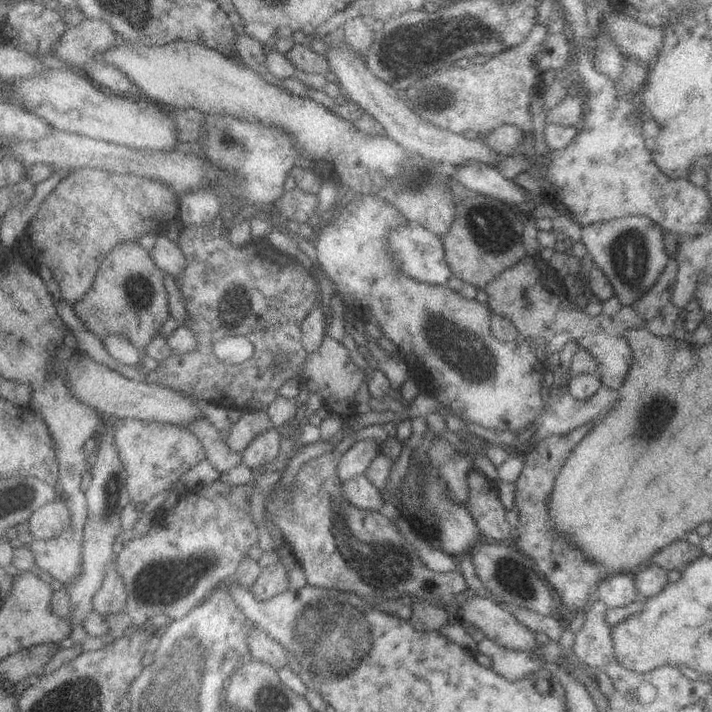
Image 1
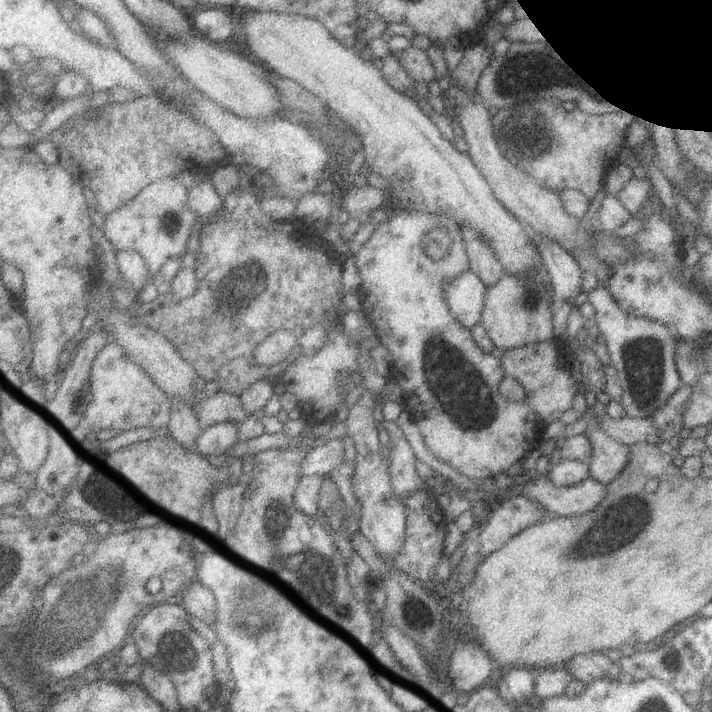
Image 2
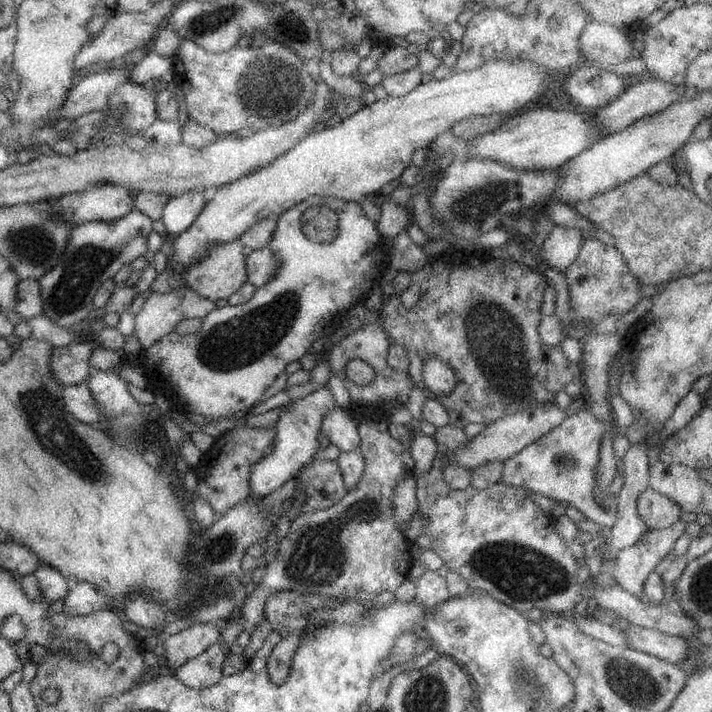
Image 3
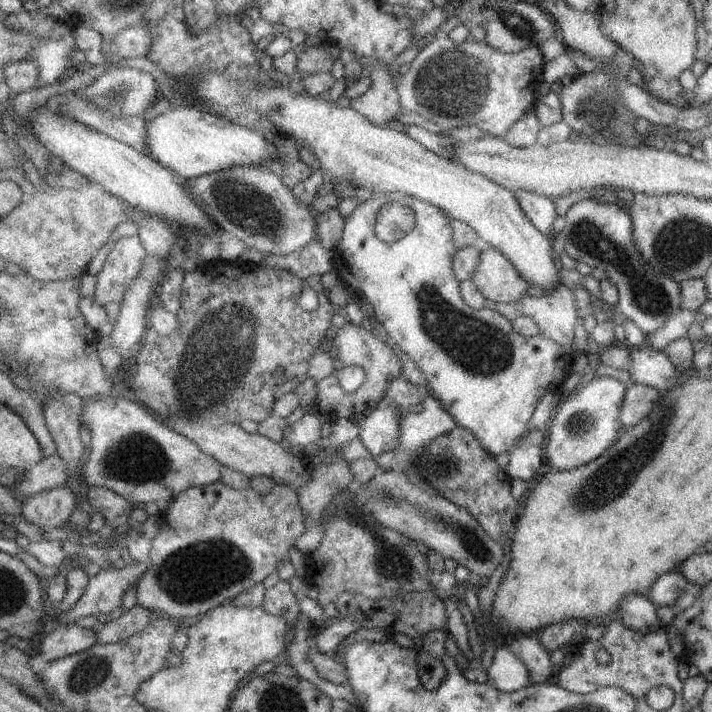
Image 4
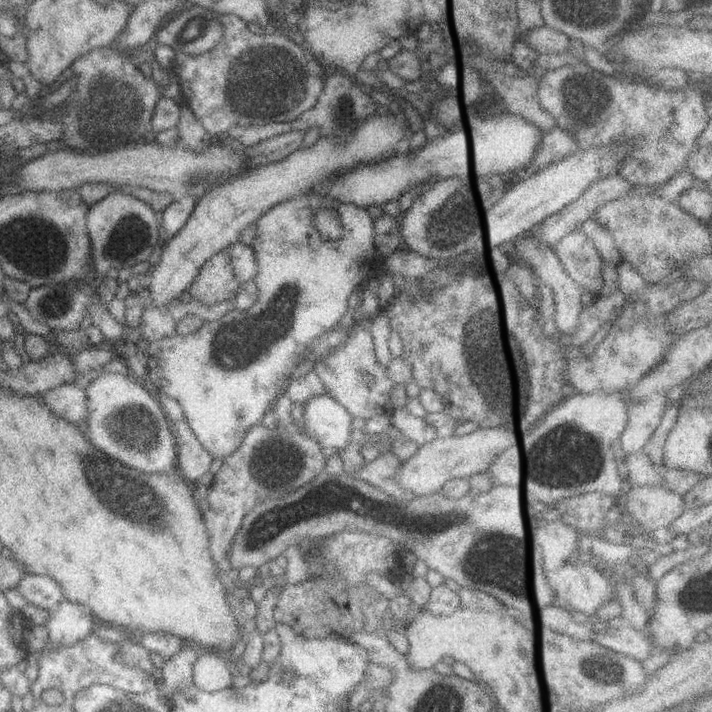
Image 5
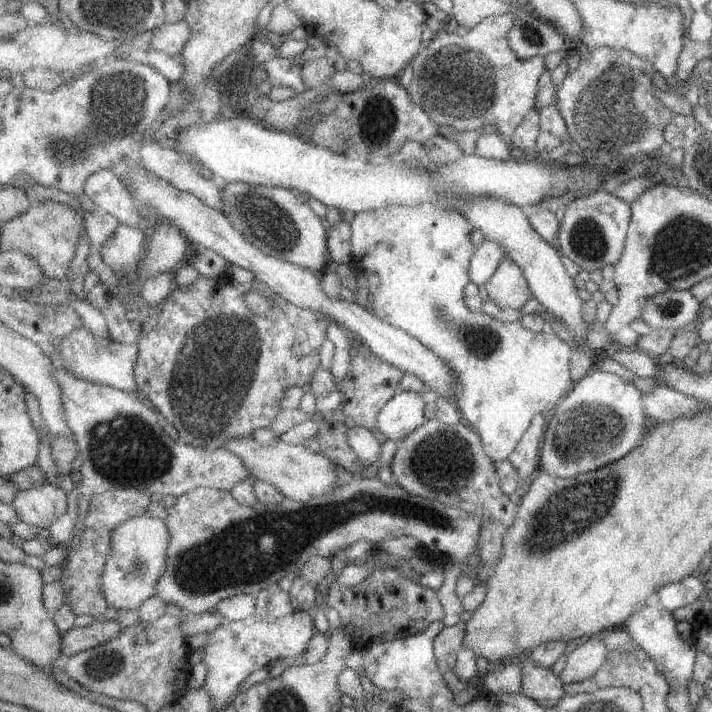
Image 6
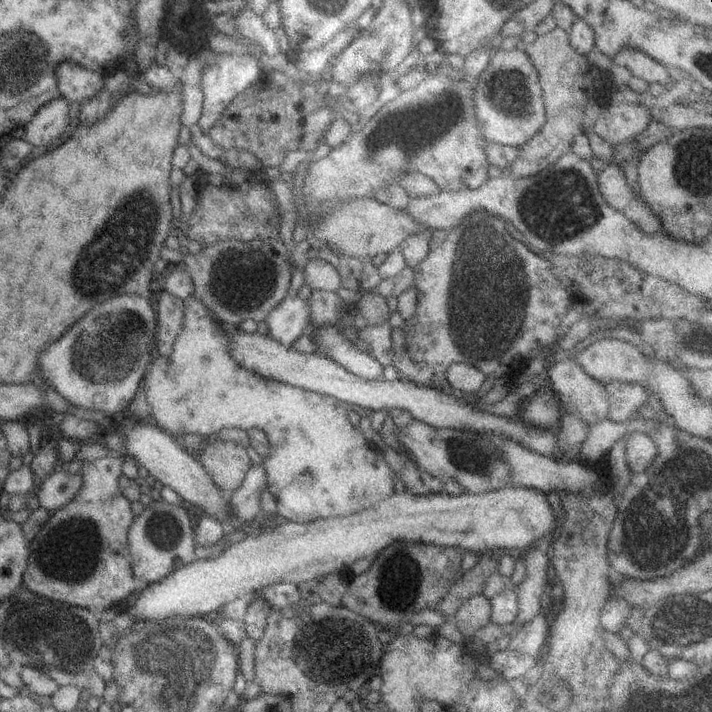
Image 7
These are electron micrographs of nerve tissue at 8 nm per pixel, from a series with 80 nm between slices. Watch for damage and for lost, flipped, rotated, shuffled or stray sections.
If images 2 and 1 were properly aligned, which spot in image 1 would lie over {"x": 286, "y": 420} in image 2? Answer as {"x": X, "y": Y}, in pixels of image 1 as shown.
{"x": 319, "y": 421}

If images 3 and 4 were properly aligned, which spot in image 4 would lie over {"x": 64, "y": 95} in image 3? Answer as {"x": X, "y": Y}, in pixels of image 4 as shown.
{"x": 647, "y": 92}

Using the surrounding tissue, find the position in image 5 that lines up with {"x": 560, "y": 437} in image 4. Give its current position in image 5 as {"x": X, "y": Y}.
{"x": 158, "y": 436}

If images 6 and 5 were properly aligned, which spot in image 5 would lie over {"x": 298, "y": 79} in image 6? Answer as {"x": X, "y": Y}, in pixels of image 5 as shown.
{"x": 423, "y": 78}

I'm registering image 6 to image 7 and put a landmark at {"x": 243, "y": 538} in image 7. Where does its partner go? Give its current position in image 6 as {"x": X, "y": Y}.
{"x": 515, "y": 213}

